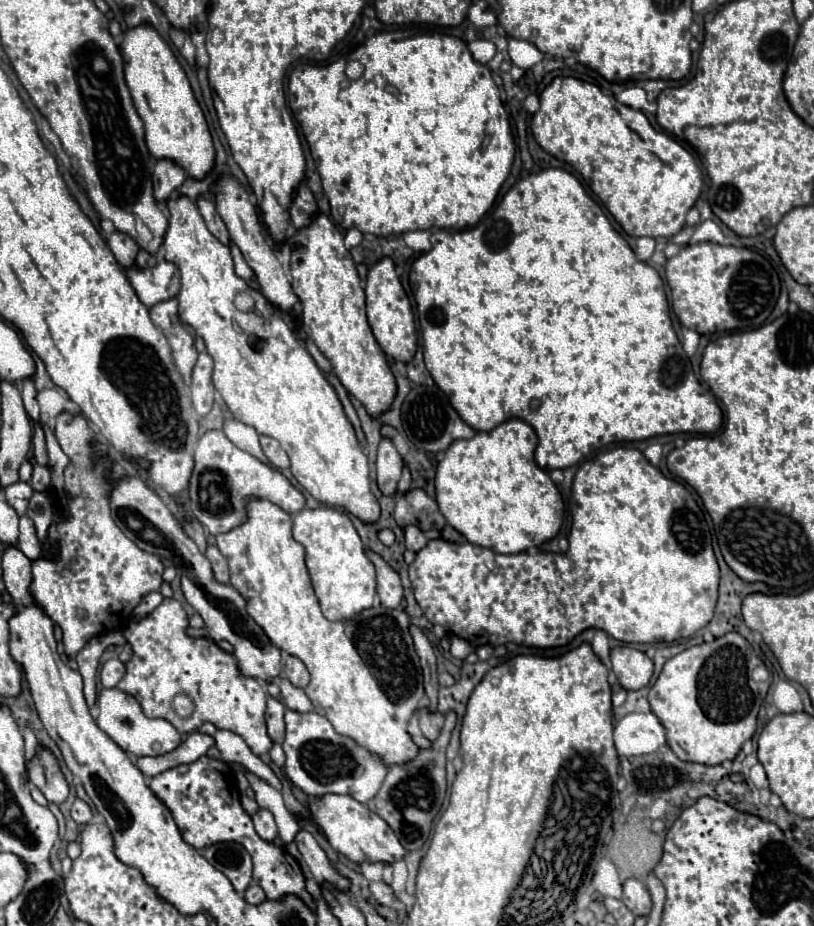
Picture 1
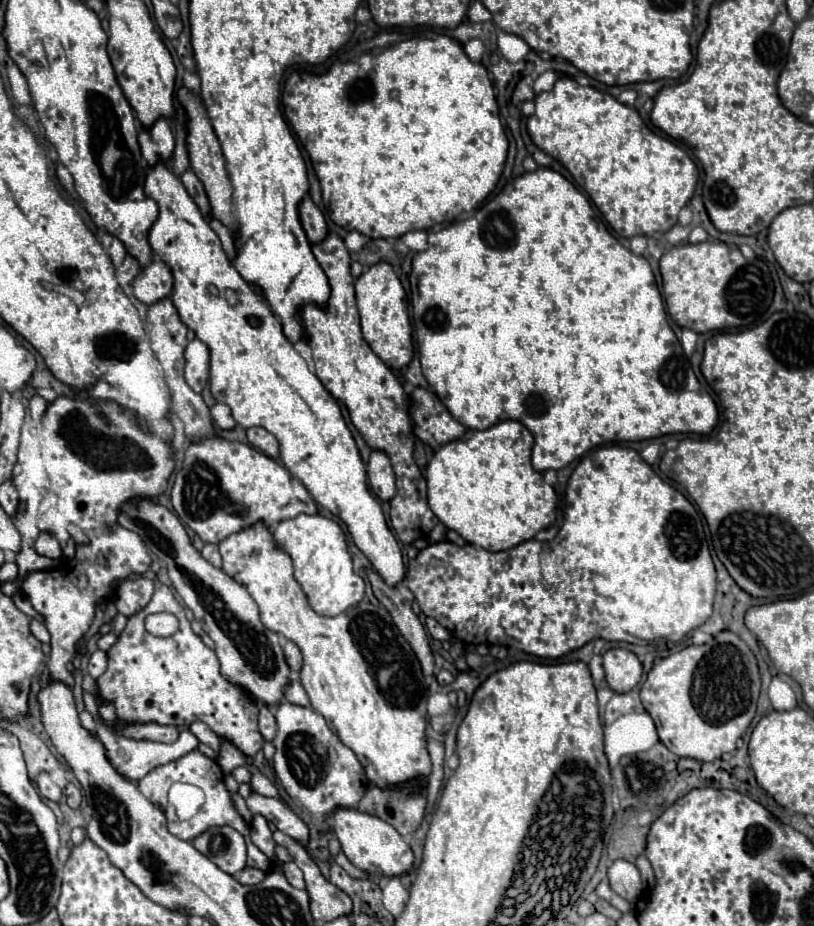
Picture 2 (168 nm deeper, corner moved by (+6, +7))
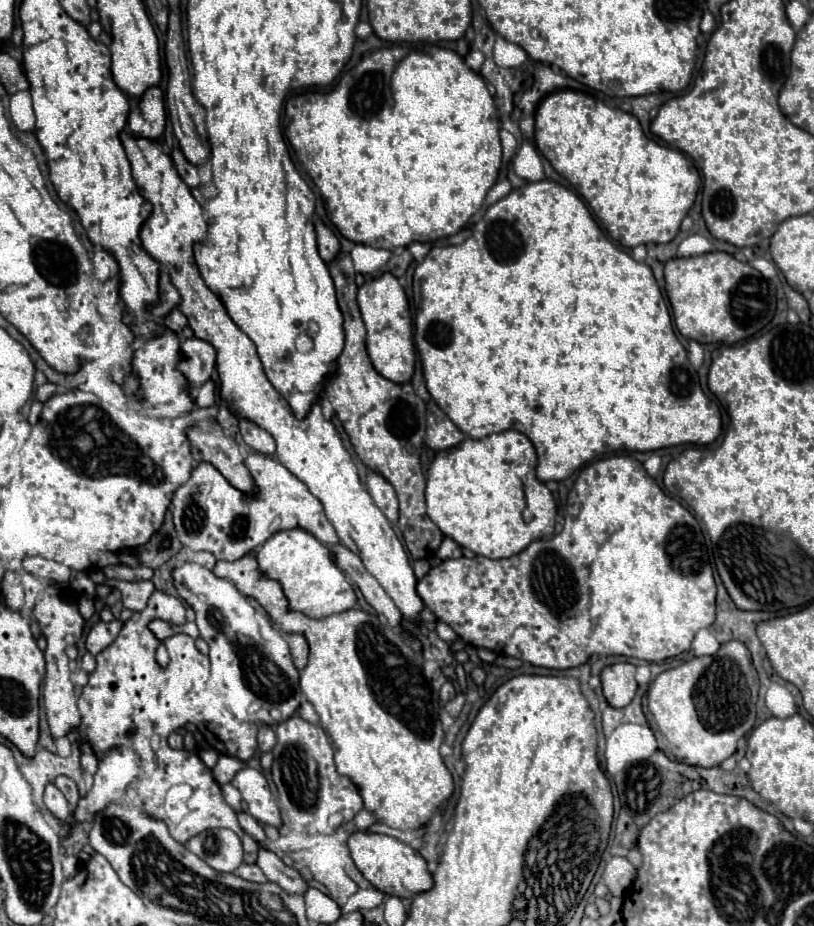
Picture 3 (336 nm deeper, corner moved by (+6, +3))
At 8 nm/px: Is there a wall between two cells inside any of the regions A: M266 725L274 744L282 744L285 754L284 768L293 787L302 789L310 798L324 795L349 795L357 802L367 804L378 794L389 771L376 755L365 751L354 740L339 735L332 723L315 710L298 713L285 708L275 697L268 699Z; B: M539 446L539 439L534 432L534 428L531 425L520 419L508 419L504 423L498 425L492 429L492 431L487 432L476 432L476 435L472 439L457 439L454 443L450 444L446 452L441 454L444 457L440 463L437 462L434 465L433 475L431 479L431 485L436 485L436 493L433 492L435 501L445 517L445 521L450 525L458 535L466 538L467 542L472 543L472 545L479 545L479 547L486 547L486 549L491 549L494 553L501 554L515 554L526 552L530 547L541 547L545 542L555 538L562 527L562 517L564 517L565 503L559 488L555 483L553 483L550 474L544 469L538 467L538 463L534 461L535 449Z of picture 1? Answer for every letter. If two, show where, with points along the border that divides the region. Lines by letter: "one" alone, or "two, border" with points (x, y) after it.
A: two, border (285, 708), (283, 712), (284, 737), (280, 743)
B: one

